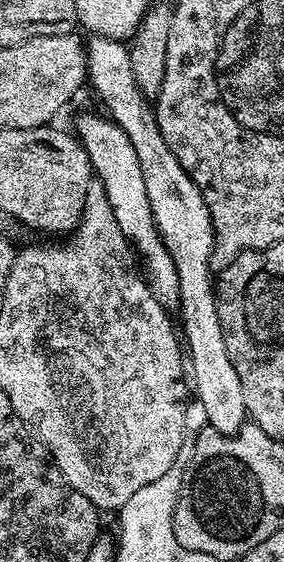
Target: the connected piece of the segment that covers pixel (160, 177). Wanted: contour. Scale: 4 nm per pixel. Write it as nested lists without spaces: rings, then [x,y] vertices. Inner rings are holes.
[[[90,36],[86,40],[86,61],[88,84],[91,89],[93,85],[110,120],[116,122],[135,148],[157,230],[175,263],[176,274],[179,275],[180,303],[177,315],[181,317],[179,327],[188,358],[189,355],[191,357],[189,367],[192,378],[193,375],[195,377],[196,400],[205,408],[206,424],[221,434],[232,436],[246,422],[246,404],[243,401],[239,375],[227,353],[222,323],[219,322],[215,283],[210,267],[214,227],[206,200],[167,147],[166,140],[159,131],[156,112],[135,83],[128,46],[111,38]]]

